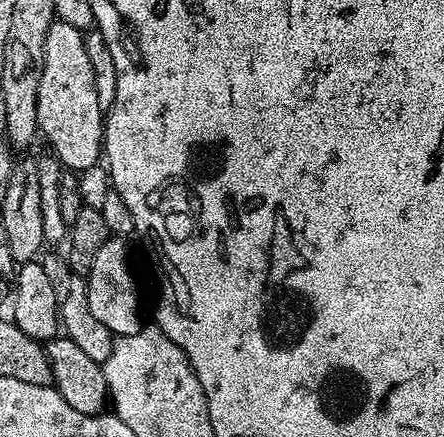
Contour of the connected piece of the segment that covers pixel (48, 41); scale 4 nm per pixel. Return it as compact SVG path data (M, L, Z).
M54 22L48 29L48 33L44 37L44 65L40 73L40 85L38 86L38 96L36 97L36 113L38 114L38 130L41 138L46 138L46 143L51 147L49 149L52 155L59 160L62 167L70 173L81 173L99 166L100 160L104 155L104 109L100 105L100 101L96 101L96 80L92 77L92 64L88 61L88 49L84 49L84 41L86 36L80 28L73 28L72 25Z

